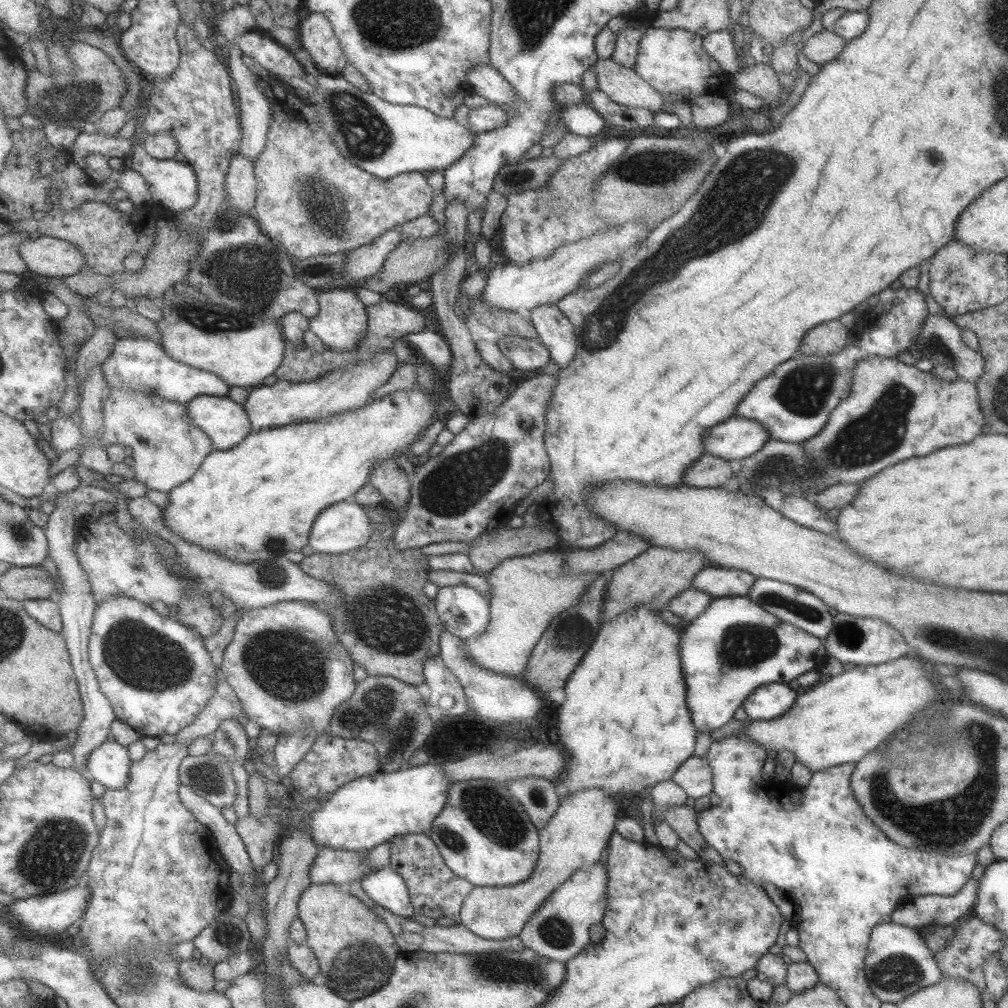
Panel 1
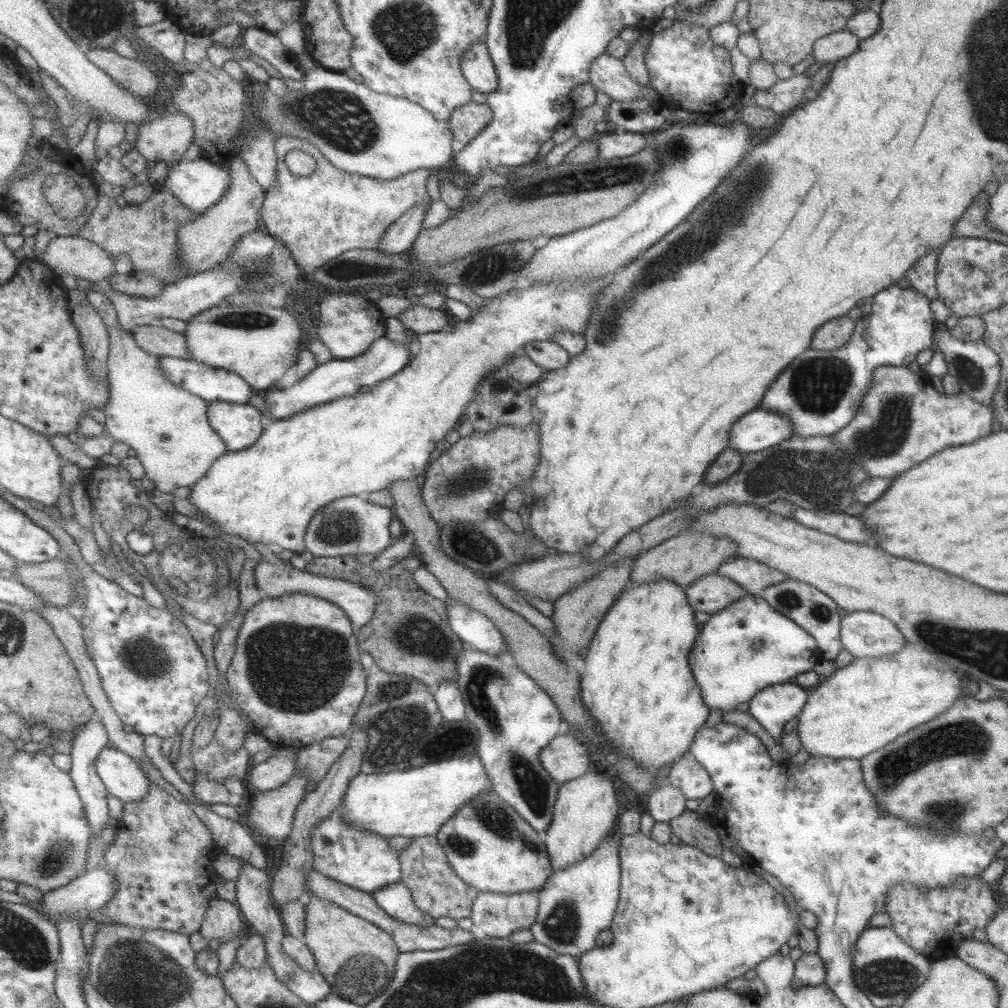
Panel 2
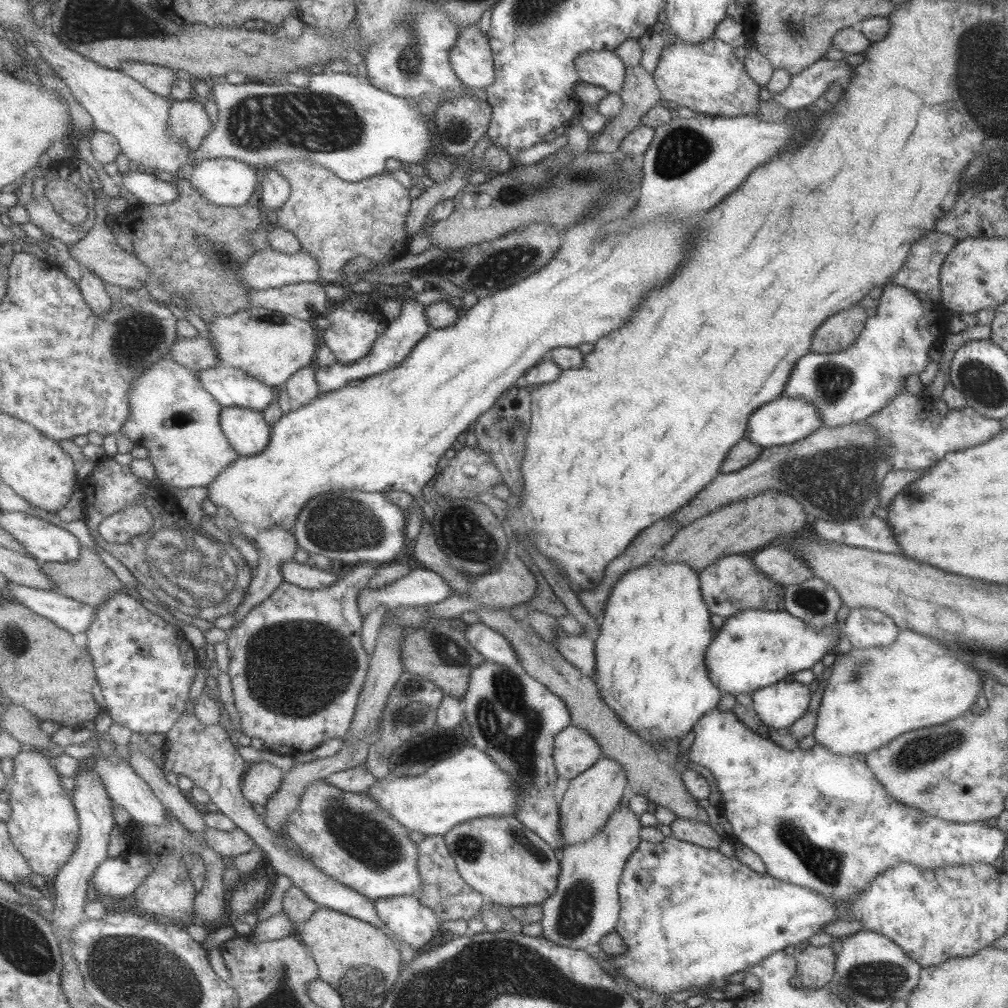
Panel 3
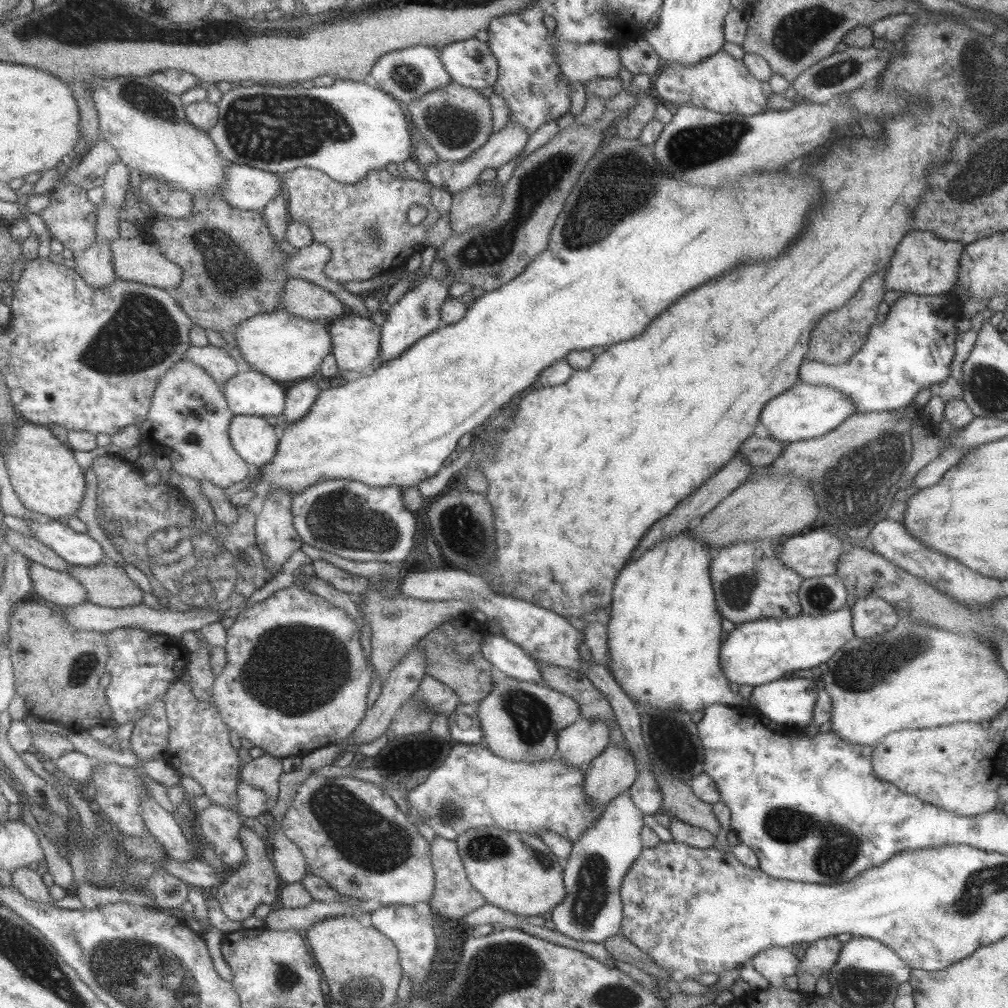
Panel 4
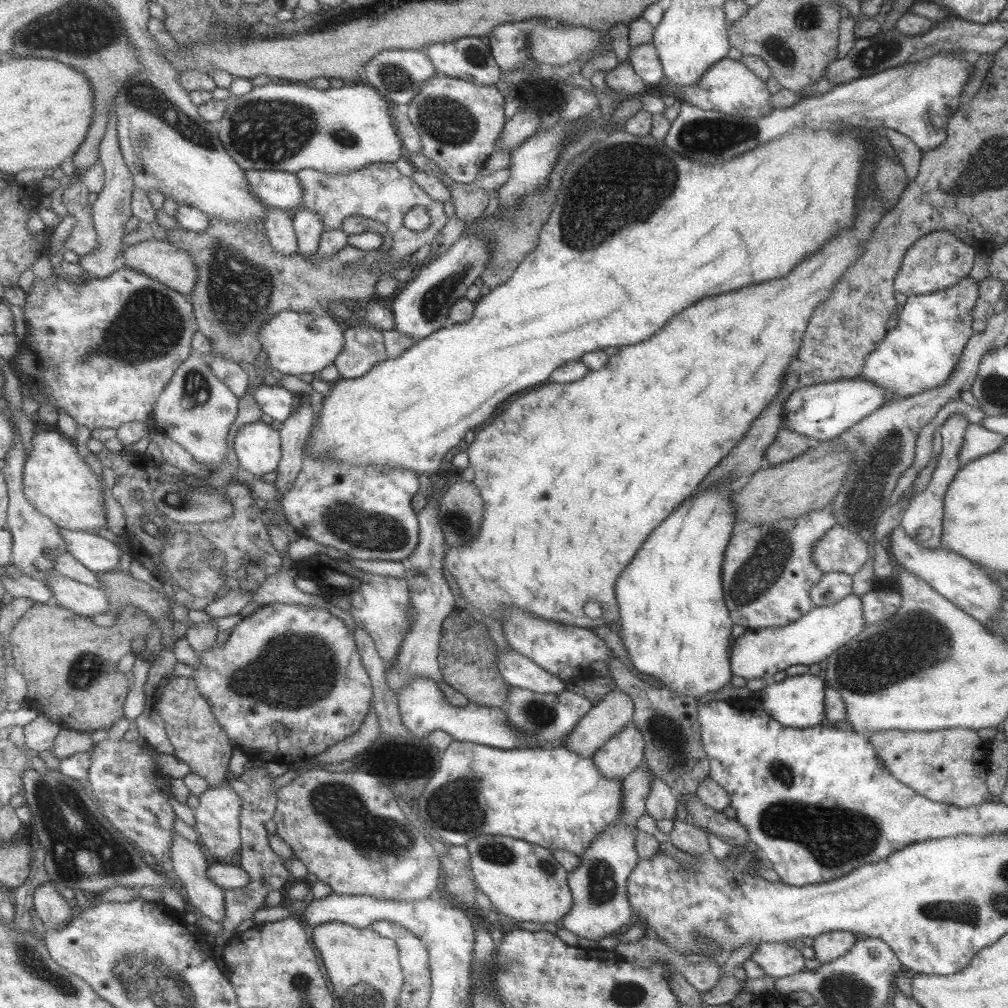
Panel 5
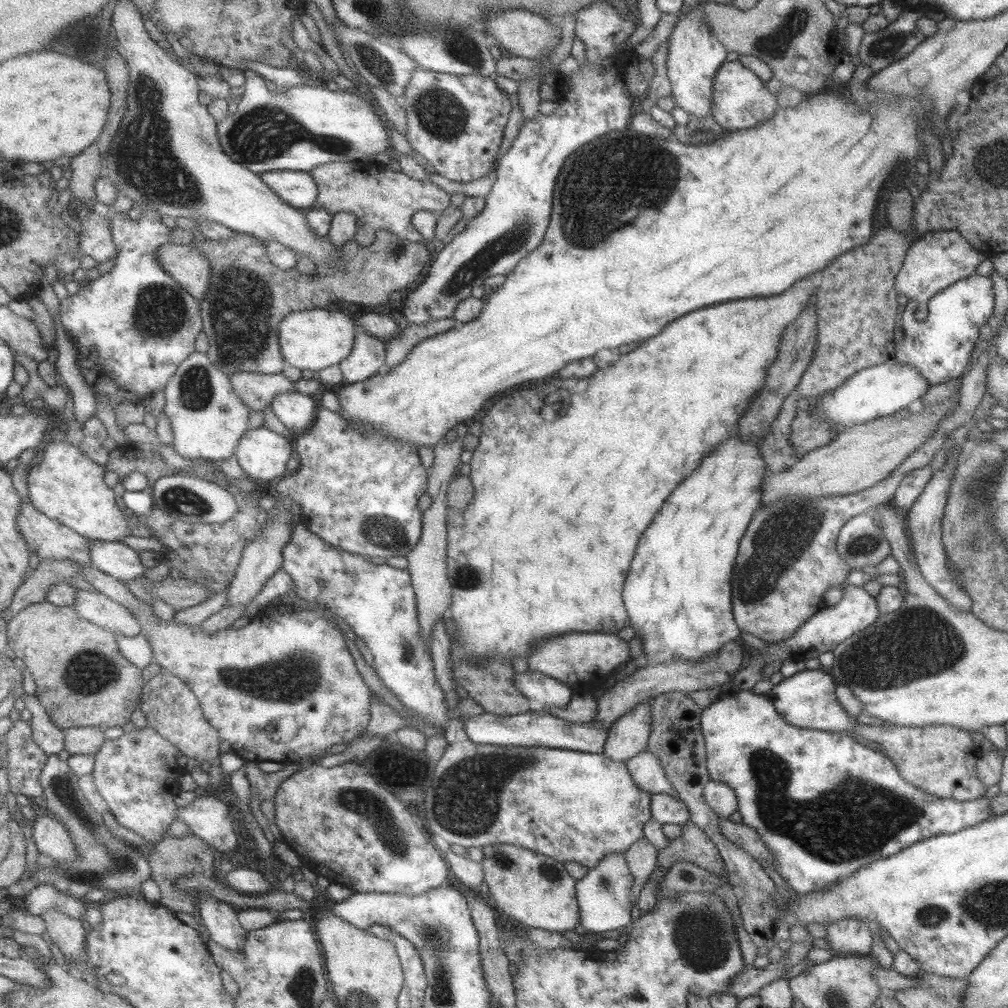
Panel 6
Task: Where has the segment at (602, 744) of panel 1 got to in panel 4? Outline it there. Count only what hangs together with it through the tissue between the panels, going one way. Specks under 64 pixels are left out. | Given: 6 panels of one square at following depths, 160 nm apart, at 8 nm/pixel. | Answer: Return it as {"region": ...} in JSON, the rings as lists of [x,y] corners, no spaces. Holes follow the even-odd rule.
{"region":[[[682,530],[644,550],[618,572],[612,586],[606,625],[609,669],[615,683],[634,704],[691,714],[714,703],[742,703],[741,696],[729,690],[730,684],[720,666],[718,650],[725,633],[721,630],[722,616],[717,612],[709,580],[708,564],[711,558],[708,546]]]}

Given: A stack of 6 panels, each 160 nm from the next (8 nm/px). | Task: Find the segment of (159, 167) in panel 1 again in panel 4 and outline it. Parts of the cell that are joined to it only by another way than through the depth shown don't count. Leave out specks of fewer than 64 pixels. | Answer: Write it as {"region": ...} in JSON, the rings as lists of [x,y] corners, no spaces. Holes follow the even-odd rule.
{"region":[[[229,162],[226,168],[227,180],[220,195],[229,205],[241,210],[262,211],[268,206],[273,198],[287,194],[285,180],[282,174],[271,173],[254,166]]]}

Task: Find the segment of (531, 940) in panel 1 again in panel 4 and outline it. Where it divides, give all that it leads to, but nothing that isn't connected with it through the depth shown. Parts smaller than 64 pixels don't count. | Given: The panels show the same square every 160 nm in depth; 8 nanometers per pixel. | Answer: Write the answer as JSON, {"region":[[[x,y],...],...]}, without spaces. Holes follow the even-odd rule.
{"region":[[[629,790],[617,795],[613,801],[609,801],[599,814],[599,818],[593,822],[593,826],[585,830],[579,840],[571,843],[572,852],[563,860],[563,881],[567,894],[559,905],[551,910],[551,920],[555,925],[554,930],[574,941],[604,943],[605,939],[619,933],[622,915],[620,901],[620,884],[629,867],[639,856],[642,849],[640,830],[644,827],[641,817],[644,814],[633,805]]]}

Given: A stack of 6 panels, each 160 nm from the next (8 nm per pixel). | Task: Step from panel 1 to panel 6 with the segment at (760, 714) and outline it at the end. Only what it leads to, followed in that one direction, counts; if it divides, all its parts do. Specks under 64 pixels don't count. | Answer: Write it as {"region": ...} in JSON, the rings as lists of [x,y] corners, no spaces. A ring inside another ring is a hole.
{"region":[[[820,667],[817,670],[805,669],[789,678],[783,678],[779,684],[771,688],[767,696],[771,699],[777,714],[790,726],[855,737],[855,728],[859,724],[855,722],[855,716],[849,716],[837,703],[835,688],[833,677],[826,669]]]}

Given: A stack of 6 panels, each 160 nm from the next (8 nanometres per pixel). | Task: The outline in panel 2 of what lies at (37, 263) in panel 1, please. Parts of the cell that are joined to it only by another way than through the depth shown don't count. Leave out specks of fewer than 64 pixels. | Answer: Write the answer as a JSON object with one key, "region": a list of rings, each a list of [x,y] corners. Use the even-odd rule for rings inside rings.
{"region":[[[79,235],[72,237],[52,236],[47,250],[40,262],[51,267],[58,276],[72,274],[92,283],[108,280],[117,275],[115,259],[111,252],[94,241],[86,240]]]}

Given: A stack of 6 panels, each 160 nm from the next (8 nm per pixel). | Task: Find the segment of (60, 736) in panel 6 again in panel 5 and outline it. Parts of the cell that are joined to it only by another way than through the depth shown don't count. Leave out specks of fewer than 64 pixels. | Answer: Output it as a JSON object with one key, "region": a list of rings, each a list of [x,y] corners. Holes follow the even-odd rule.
{"region":[[[38,714],[37,718],[24,726],[25,744],[34,752],[51,752],[62,730],[60,724],[52,722],[45,714]]]}

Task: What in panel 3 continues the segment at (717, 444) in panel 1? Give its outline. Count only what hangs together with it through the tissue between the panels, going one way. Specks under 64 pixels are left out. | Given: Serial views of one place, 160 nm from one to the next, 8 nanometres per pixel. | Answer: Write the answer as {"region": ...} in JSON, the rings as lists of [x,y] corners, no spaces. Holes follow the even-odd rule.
{"region":[[[779,396],[775,400],[760,406],[749,415],[742,438],[747,438],[749,442],[754,442],[757,446],[765,449],[775,445],[788,445],[800,438],[809,436],[821,426],[818,412],[810,402],[802,398]]]}

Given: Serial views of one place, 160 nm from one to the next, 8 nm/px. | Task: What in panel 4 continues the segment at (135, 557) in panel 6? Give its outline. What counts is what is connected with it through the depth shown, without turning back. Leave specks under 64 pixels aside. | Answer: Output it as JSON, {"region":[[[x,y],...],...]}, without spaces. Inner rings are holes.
{"region":[[[30,520],[34,536],[56,551],[70,564],[95,566],[108,562],[101,544],[87,533],[75,532],[71,526],[57,521]]]}

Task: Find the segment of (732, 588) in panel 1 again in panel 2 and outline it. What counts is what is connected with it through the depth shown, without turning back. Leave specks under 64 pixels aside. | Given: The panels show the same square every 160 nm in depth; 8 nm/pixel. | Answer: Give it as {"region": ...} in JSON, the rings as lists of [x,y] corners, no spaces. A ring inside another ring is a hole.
{"region":[[[748,558],[725,560],[714,572],[742,586],[749,595],[760,594],[766,586],[789,579],[778,570],[771,570],[768,566]]]}

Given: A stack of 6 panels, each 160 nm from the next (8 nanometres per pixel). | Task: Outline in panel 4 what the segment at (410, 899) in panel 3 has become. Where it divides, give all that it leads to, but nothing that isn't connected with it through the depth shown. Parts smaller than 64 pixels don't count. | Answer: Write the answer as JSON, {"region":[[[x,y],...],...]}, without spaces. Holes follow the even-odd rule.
{"region":[[[411,905],[380,906],[371,913],[373,926],[377,927],[385,936],[389,936],[400,950],[400,959],[404,972],[415,986],[421,986],[431,972],[431,962],[437,952],[437,936],[434,923],[430,916],[419,914]]]}

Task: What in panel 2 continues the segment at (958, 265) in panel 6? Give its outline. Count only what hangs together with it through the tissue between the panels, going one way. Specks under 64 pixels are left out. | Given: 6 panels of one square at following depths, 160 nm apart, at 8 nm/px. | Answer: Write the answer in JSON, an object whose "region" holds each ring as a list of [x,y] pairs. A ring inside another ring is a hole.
{"region":[[[940,250],[929,251],[929,253],[918,258],[913,266],[910,266],[909,273],[905,274],[903,284],[912,287],[929,300],[938,298],[935,286],[936,258]]]}

